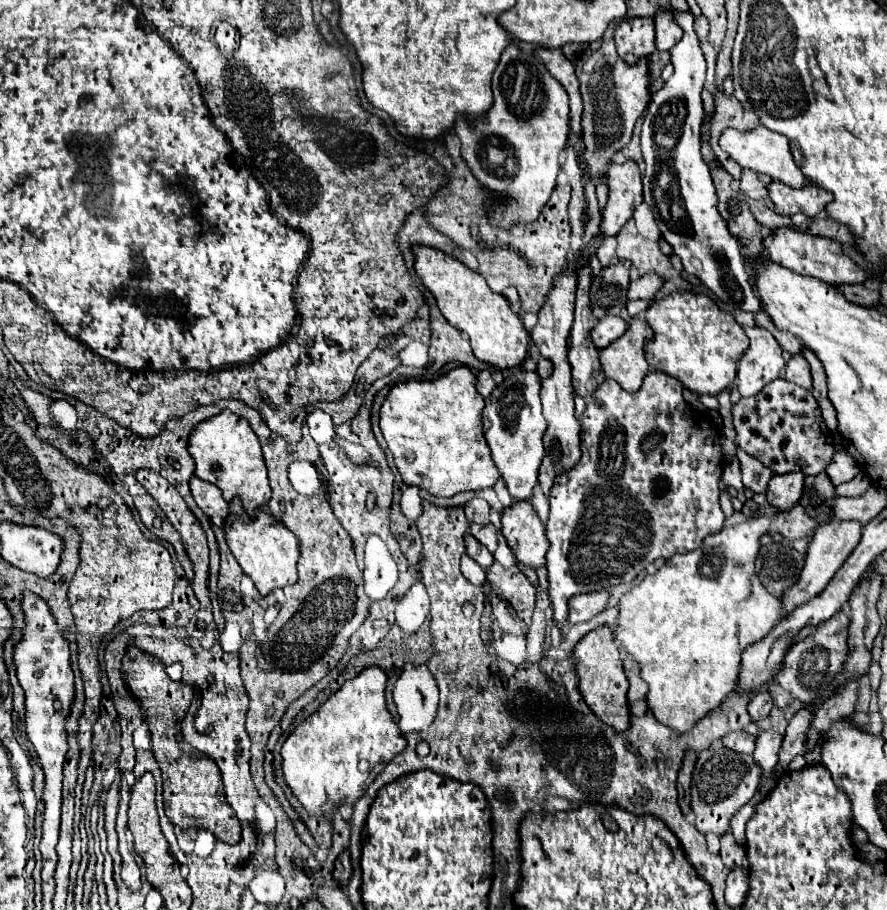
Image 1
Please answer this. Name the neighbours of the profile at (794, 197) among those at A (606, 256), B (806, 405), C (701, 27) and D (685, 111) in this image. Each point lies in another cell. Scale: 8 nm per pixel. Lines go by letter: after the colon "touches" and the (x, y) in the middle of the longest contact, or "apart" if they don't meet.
A: apart
B: apart
C: apart
D: apart

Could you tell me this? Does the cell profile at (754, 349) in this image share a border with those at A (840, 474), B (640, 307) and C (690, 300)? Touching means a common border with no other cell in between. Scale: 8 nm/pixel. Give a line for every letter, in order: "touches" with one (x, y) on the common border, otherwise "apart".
A: apart
B: apart
C: touches (742, 354)

